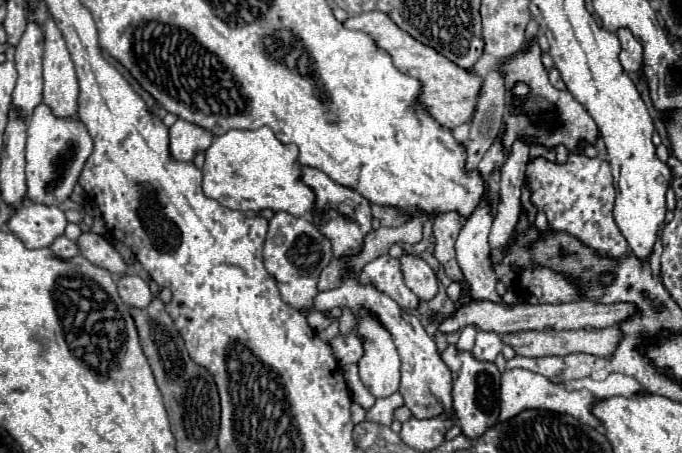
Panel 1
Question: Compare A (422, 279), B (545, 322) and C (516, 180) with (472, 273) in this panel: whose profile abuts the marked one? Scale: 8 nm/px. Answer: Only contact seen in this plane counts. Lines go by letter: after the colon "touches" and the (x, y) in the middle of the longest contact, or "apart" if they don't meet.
A: apart
B: touches (489, 300)
C: touches (490, 226)

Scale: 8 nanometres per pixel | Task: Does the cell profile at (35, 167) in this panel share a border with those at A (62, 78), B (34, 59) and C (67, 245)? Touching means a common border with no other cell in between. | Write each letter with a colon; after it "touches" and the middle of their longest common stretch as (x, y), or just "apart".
A: touches (54, 112)
B: touches (33, 109)
C: apart

